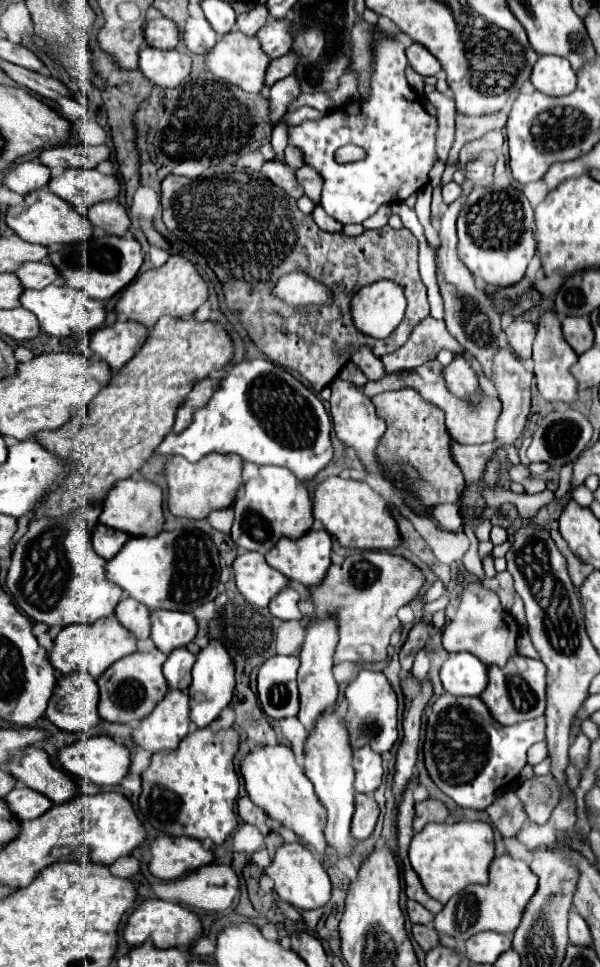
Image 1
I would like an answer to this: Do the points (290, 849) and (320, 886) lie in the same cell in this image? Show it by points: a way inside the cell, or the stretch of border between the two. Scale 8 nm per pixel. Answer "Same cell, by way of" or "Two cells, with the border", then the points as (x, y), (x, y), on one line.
Same cell, by way of (299, 849)

